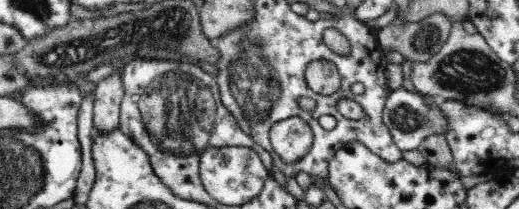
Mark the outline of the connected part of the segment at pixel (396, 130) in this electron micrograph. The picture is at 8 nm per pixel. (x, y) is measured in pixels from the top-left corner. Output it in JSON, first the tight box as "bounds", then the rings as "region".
{"bounds":[381,88,451,152],"region":[[[405,88],[403,90],[393,90],[387,96],[387,104],[385,104],[383,112],[381,112],[381,120],[391,130],[391,136],[395,140],[395,144],[403,152],[417,150],[431,136],[447,138],[447,134],[451,132],[449,130],[451,120],[441,112],[439,102],[435,106],[431,106],[431,104],[427,104],[427,100],[419,92],[411,92],[411,90],[405,90]]]}

